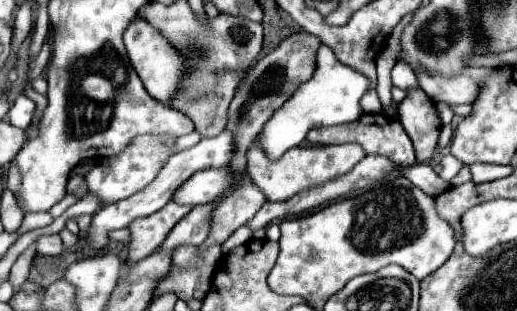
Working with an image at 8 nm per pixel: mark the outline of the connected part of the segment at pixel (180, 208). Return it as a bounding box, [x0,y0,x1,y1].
[128,203,192,263]

